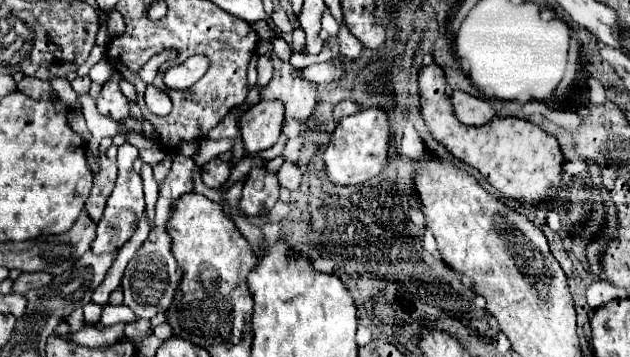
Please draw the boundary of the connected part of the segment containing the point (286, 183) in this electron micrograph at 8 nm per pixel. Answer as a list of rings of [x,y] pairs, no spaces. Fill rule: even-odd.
[[[282,163],[282,167],[278,169],[278,183],[280,187],[284,189],[296,189],[300,185],[300,179],[302,179],[302,171],[294,165],[294,163]]]

